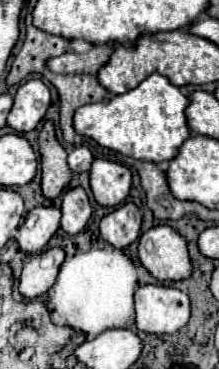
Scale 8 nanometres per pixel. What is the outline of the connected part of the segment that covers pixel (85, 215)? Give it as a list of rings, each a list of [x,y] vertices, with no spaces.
[[[72,188],[62,200],[62,230],[66,234],[78,234],[92,218],[92,204],[82,188]]]

